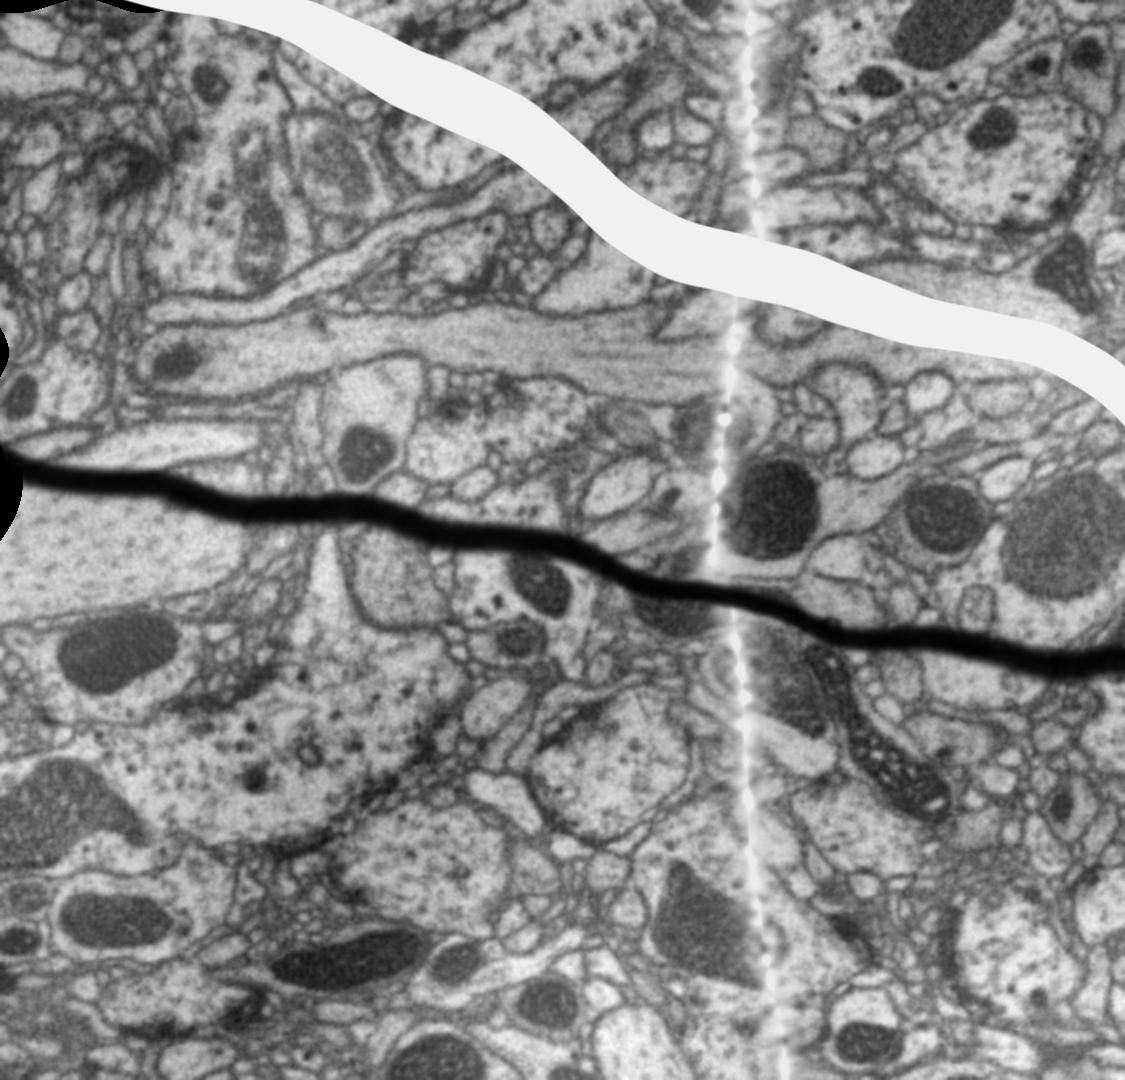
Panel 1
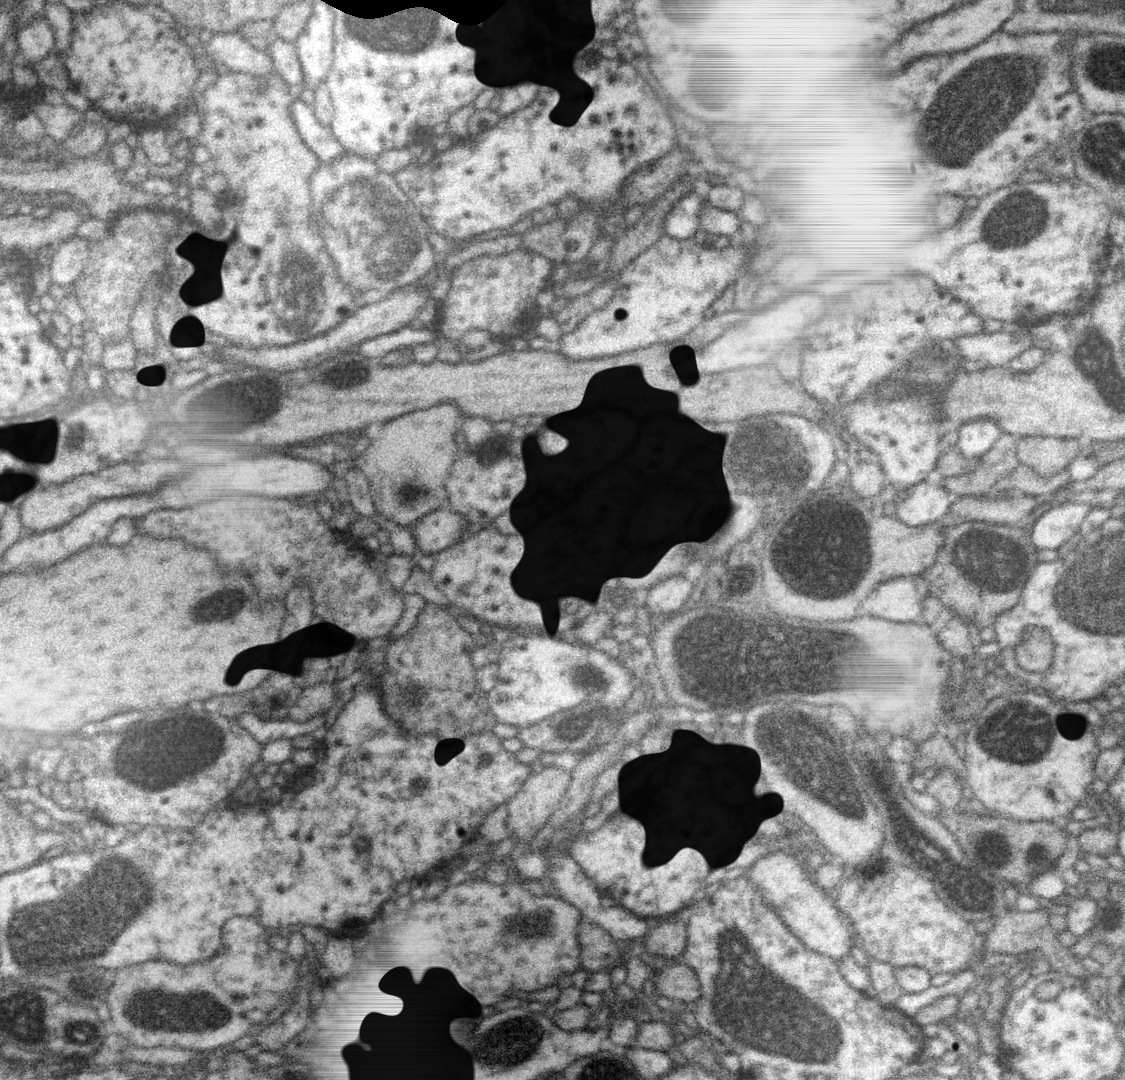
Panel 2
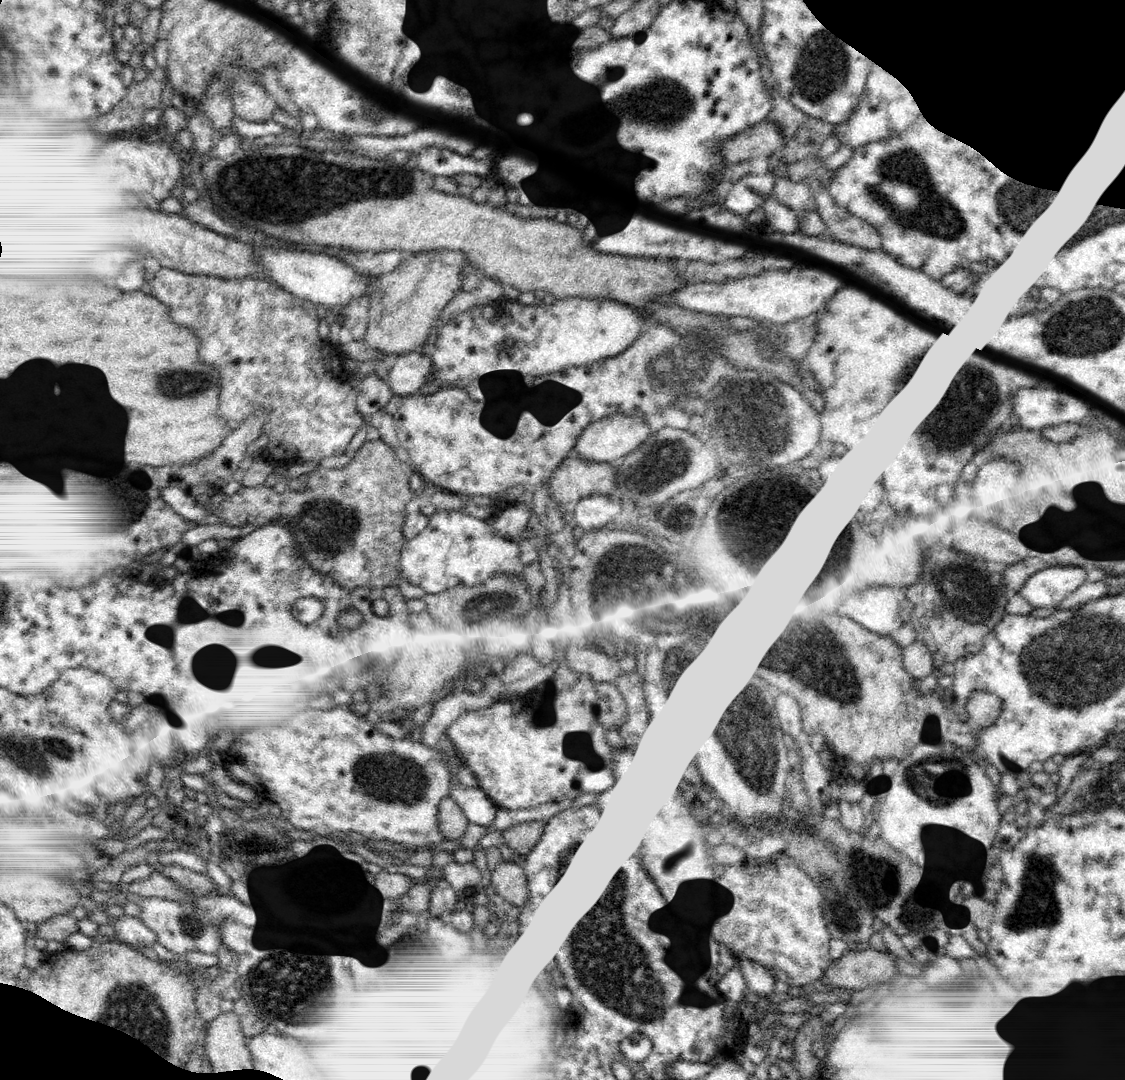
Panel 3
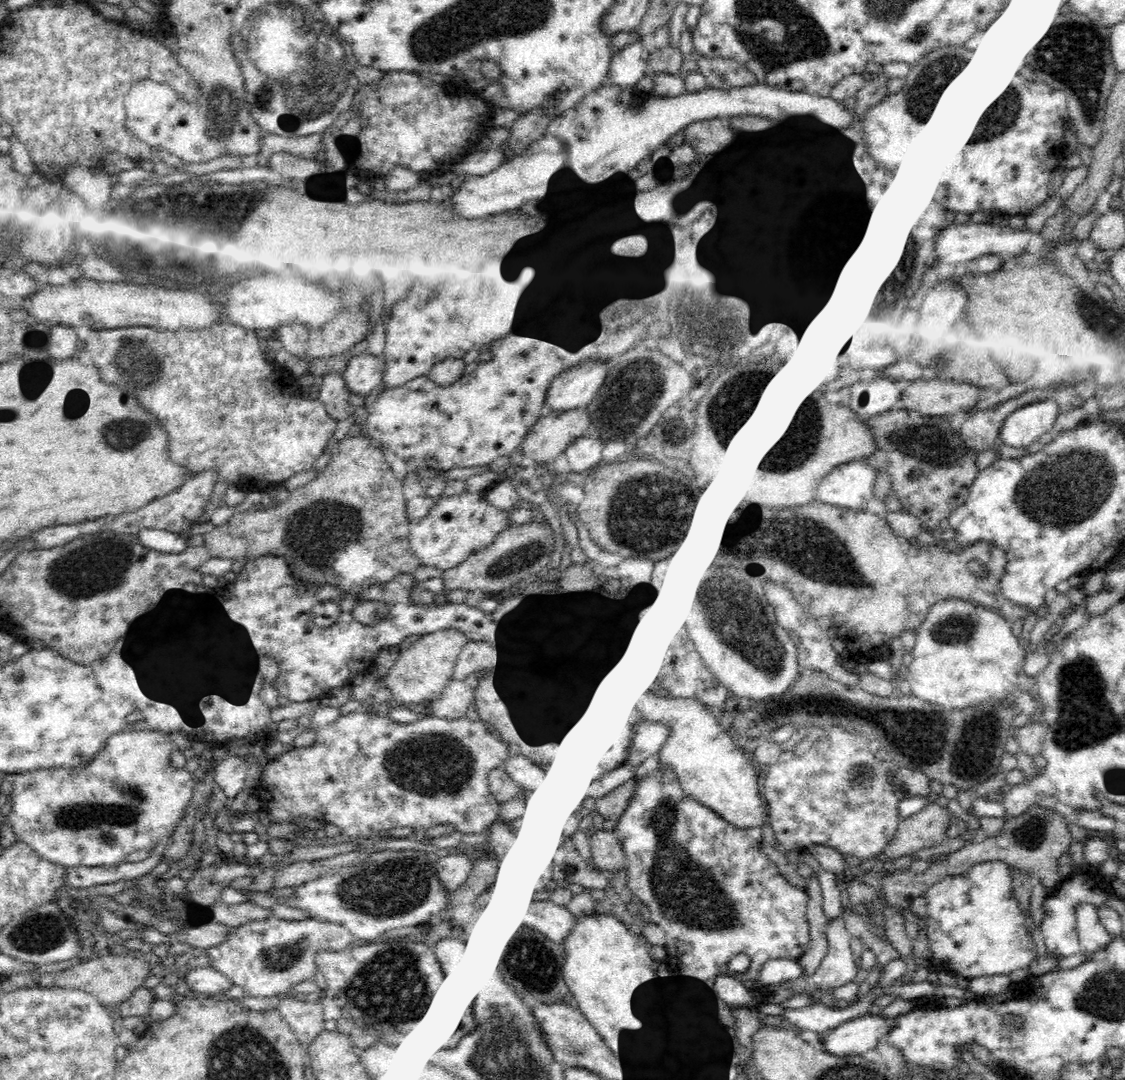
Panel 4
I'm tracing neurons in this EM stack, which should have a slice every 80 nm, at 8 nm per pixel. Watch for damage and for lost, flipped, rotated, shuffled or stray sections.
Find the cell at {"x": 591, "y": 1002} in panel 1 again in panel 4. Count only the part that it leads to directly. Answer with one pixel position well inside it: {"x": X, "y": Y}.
{"x": 542, "y": 915}

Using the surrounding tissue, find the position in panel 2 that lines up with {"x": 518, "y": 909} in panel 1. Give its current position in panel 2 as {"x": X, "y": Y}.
{"x": 574, "y": 983}

